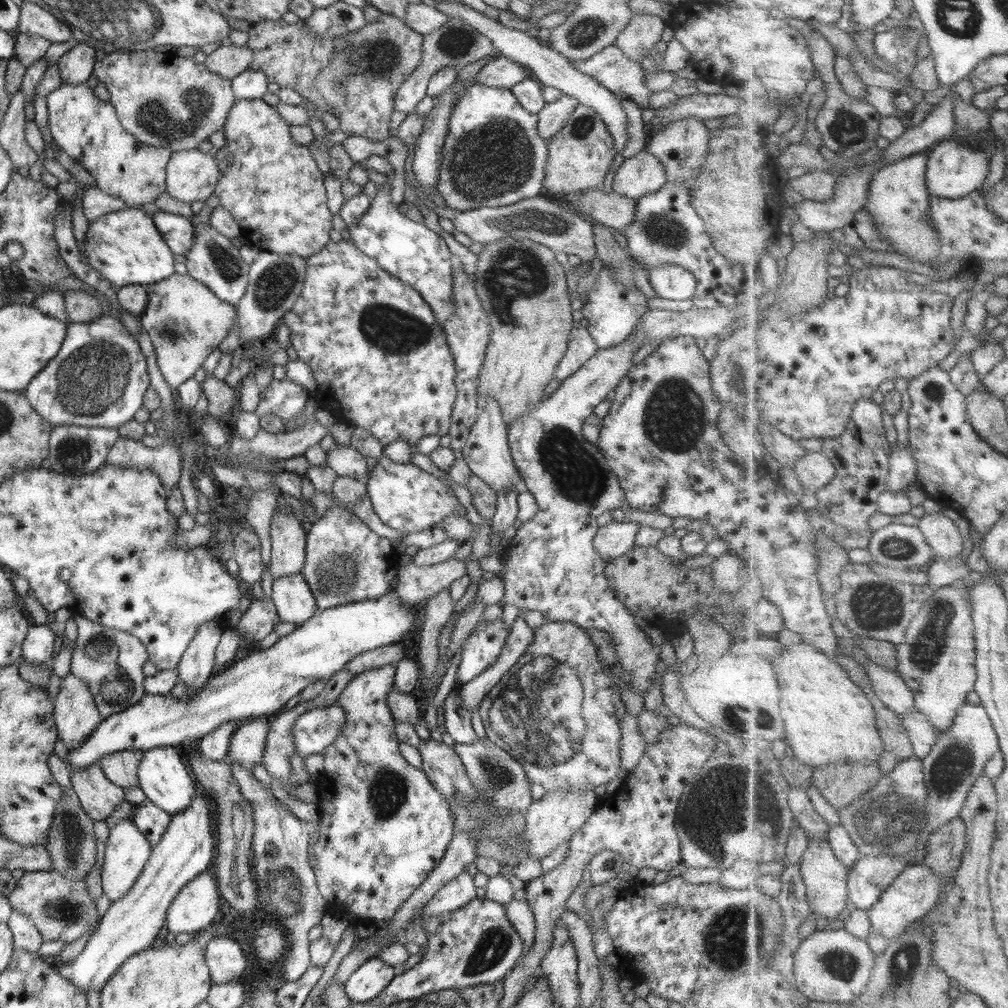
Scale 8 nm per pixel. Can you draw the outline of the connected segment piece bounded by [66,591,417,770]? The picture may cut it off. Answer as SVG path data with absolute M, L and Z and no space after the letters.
M394 591L377 600L344 604L326 610L318 609L311 619L296 626L294 632L278 638L270 648L254 652L218 670L208 680L206 687L202 687L198 693L188 696L145 694L138 704L133 704L122 712L103 718L88 739L84 739L74 749L68 749L68 754L66 754L68 769L84 768L88 764L97 763L102 756L122 752L122 750L134 749L146 752L152 748L164 748L164 746L182 749L191 742L204 738L208 732L214 732L226 722L234 722L234 720L247 722L264 715L273 717L292 696L301 693L308 684L317 680L328 680L336 675L336 672L341 672L354 656L400 642L404 634L417 627L416 617L417 610L414 605L404 605Z

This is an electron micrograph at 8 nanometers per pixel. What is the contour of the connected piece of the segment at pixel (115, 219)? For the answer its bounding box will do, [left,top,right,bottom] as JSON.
[78,208,174,289]

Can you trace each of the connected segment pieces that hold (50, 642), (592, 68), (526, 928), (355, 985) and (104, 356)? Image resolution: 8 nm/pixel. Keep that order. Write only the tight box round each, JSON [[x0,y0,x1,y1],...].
[[22,624,56,665],[570,46,652,109],[505,898,536,967],[345,957,396,1003],[23,313,150,428]]

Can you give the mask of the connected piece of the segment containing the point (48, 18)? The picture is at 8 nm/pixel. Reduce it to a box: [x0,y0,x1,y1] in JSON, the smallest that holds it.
[18,1,73,42]

